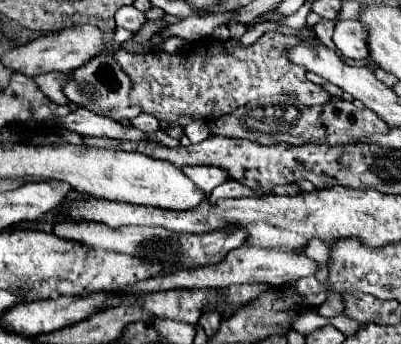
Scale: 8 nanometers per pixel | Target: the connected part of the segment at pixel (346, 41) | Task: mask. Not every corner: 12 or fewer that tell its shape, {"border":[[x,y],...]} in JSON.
{"border":[[356,20],[334,28],[336,48],[350,60],[368,58]]}

